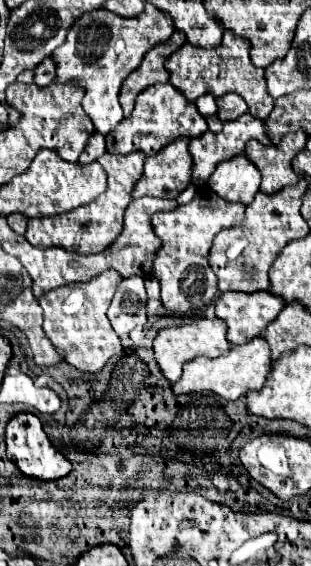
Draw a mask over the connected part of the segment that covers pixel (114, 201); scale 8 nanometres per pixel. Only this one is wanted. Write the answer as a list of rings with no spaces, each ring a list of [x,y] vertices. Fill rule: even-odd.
[[[106,151],[98,159],[98,163],[104,167],[104,171],[108,175],[106,191],[100,197],[96,197],[92,203],[88,203],[68,215],[28,219],[28,229],[26,229],[24,237],[36,247],[62,245],[70,251],[80,251],[80,253],[104,251],[104,247],[108,247],[116,239],[116,235],[120,235],[120,231],[122,231],[124,211],[126,211],[128,203],[132,201],[132,189],[136,187],[140,175],[142,175],[144,159],[146,159],[146,155],[142,151],[132,151],[128,155],[114,155],[114,153]]]

